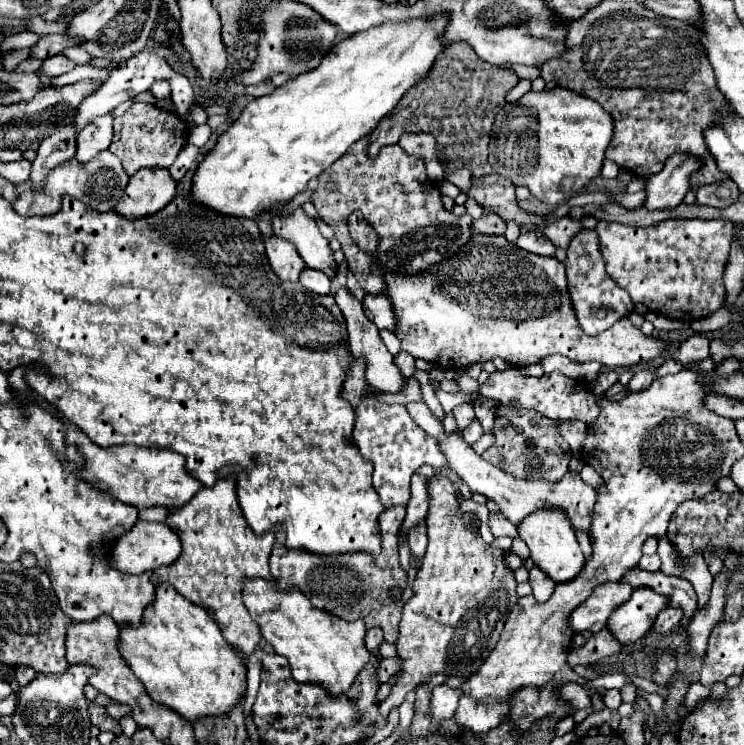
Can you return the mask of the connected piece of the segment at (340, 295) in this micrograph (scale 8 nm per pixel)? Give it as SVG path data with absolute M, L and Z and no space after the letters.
M340 288L336 290L334 294L334 300L336 304L340 306L342 314L344 314L344 320L346 320L346 326L348 326L348 346L350 346L350 352L360 358L364 356L366 358L366 380L370 382L370 386L378 388L380 392L398 392L406 378L402 378L398 374L398 370L394 370L394 356L388 352L388 348L384 346L382 338L380 338L380 332L378 328L374 326L374 322L370 322L362 310L362 302L348 290L348 288Z

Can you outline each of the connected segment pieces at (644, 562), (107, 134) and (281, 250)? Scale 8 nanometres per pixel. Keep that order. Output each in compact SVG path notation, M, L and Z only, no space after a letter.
M652 554L652 556L642 556L638 568L648 570L648 572L658 572L658 570L660 570L660 558L658 558L656 554Z
M112 112L92 118L84 130L78 134L78 152L76 158L80 162L88 162L92 160L98 152L106 150L112 142Z
M270 236L266 238L266 254L272 270L282 282L298 282L300 272L306 268L306 264L294 250L294 244L278 236Z

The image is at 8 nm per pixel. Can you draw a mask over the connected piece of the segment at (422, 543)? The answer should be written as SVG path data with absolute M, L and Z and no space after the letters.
M426 522L416 524L414 528L408 530L408 544L412 550L412 558L422 560L424 552L426 552L426 544L428 544L428 536L426 536Z

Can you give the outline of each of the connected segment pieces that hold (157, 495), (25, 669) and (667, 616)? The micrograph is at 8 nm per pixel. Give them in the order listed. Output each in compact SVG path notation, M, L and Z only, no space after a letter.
M66 422L66 426L68 426L68 434L66 434L66 438L68 438L68 442L70 444L74 444L74 446L78 446L78 450L82 452L82 456L84 456L84 460L86 460L86 464L84 464L84 468L80 470L80 476L82 478L86 478L86 480L94 480L98 486L104 486L104 492L106 494L110 494L112 498L116 498L116 500L120 500L120 502L124 502L124 504L130 504L130 506L136 506L136 508L150 508L150 506L162 506L162 508L168 508L168 510L174 510L174 508L180 508L180 506L184 506L184 504L188 504L190 502L190 498L202 488L202 482L198 482L192 474L186 474L186 460L180 456L180 454L174 454L172 450L160 450L160 466L156 466L156 458L154 458L154 452L152 450L148 450L148 448L144 448L144 454L124 454L124 448L122 446L114 446L114 448L100 448L98 444L94 444L86 434L82 434L82 432L78 432L74 426L70 426L68 422Z
M18 666L15 669L15 677L20 686L27 685L36 676L36 672L30 666Z
M664 608L664 610L658 614L656 622L654 622L654 630L656 630L656 632L670 632L672 628L676 628L676 626L680 624L682 614L684 614L684 612L682 612L680 608Z

